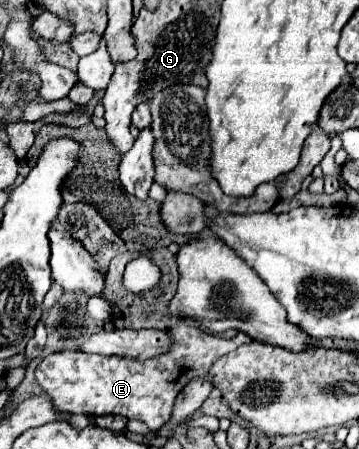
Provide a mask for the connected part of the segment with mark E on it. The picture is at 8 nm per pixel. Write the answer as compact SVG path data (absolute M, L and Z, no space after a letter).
M177 323L169 329L171 345L165 353L151 359L129 359L129 357L105 357L105 355L87 355L81 351L61 351L45 357L35 369L35 377L43 391L51 397L53 407L63 413L83 413L89 417L95 415L123 415L127 419L139 419L147 423L151 431L159 429L169 421L173 413L173 403L177 393L193 379L201 377L211 381L211 365L235 351L239 345L249 343L251 337L237 333L233 339L213 337L203 333L195 325Z

